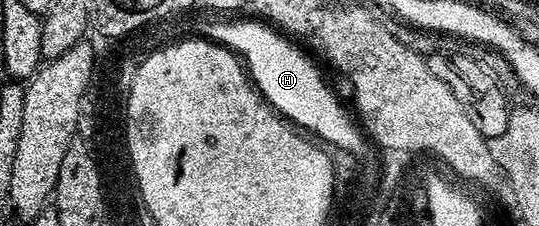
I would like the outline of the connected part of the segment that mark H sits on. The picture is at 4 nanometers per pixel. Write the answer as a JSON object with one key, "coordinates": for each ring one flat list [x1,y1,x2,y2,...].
{"coordinates":[[229,21,224,26,207,26,205,30,210,32,211,41,241,56,252,84,280,116,286,117,304,132,312,131,312,133,307,132,312,136,320,135,324,139,322,140,324,144,332,143,333,146,340,147,348,156,351,156,354,151,359,151,359,147,366,145,367,139,359,143,359,138,364,135,364,132,358,126,355,128,351,124,350,117,343,112,342,105,335,100,335,95,327,88,326,81,319,76,318,69,294,47,295,43,266,22,253,22,257,23]]}

